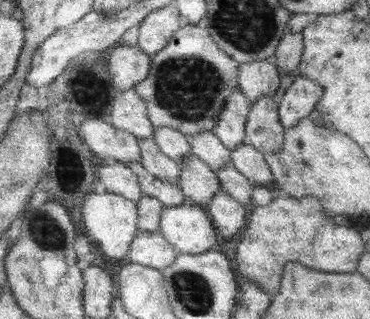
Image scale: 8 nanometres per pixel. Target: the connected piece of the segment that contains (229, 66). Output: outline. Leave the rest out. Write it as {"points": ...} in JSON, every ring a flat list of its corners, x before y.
{"points":[[189,23,176,31,170,44,153,60,150,77,136,90,147,102,155,128,174,127,187,138,215,129,227,99,238,88,239,63,214,41,208,30]]}

